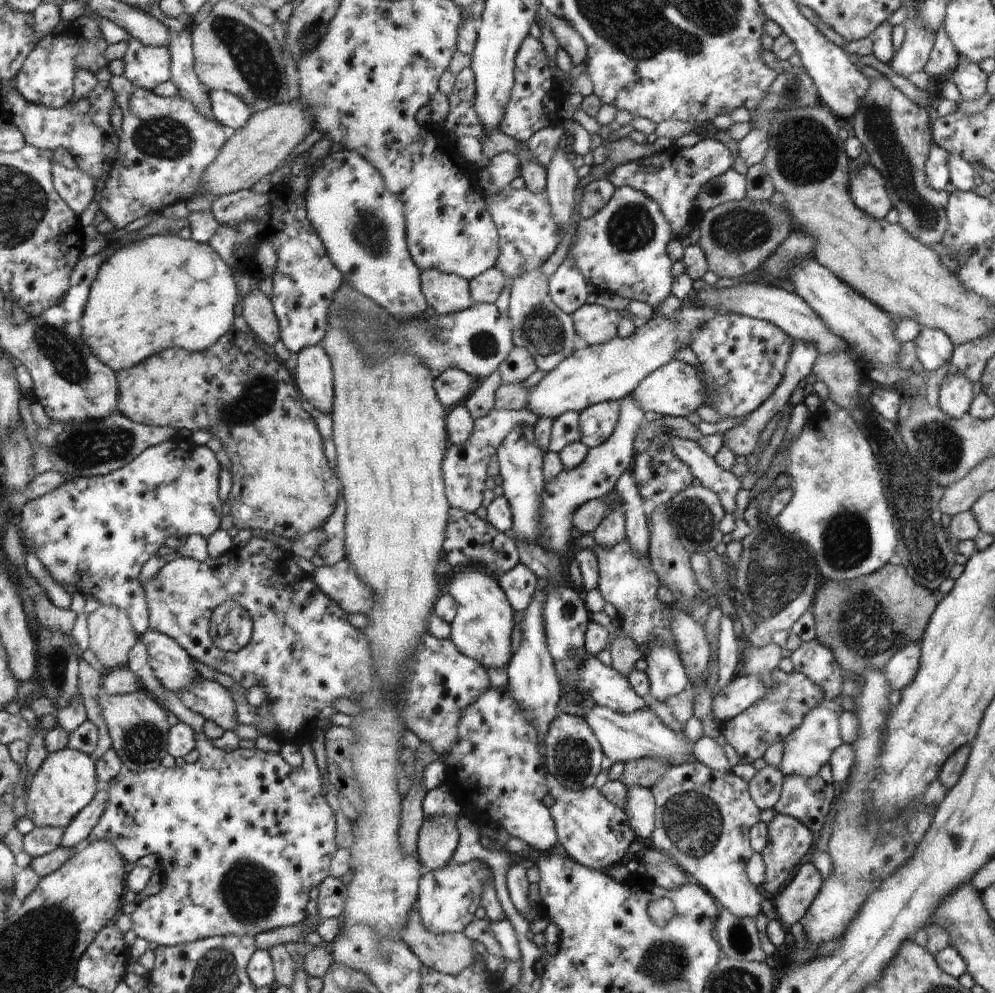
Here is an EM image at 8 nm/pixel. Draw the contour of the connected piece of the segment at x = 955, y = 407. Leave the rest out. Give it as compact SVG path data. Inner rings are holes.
M963 374L946 375L939 392L940 408L948 416L956 419L966 415L974 400L972 388L974 386Z

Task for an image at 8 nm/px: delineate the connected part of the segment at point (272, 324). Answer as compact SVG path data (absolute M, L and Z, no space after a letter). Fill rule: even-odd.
M254 289L244 296L241 315L246 320L250 332L273 348L279 339L278 319L275 317L271 300L260 289Z

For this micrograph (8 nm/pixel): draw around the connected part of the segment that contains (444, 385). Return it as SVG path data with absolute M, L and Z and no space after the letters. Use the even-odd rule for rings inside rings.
M446 369L435 376L435 392L444 408L451 410L464 404L467 396L477 384L477 380L460 369Z

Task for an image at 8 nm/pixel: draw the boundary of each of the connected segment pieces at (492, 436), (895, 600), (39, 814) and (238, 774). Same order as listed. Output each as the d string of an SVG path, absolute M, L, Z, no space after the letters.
M493 407L488 414L474 421L474 426L468 440L458 446L447 448L442 466L444 480L446 481L447 500L452 507L475 513L482 504L484 494L484 480L488 478L488 462L503 446L511 430L520 423L534 428L539 421L538 416L532 410L511 411L505 408Z
M893 562L859 579L827 581L814 597L810 610L815 616L815 638L833 652L844 670L858 676L868 669L882 670L896 652L907 644L920 643L926 634L927 624L937 607L936 600L926 587L922 588L912 576L906 576L906 569Z
M68 746L52 753L42 768L33 776L26 796L28 817L41 826L67 829L92 804L99 792L99 768L95 757Z
M195 733L195 748L198 749L199 758L194 763L185 763L182 767L166 768L160 765L147 771L136 772L125 769L118 778L110 783L108 790L111 792L108 808L104 816L93 830L87 843L96 841L111 841L123 854L128 864L140 860L142 854L150 851L159 858L158 868L165 876L165 882L158 894L146 898L138 904L137 909L132 914L132 929L138 937L156 942L158 947L170 945L183 945L200 939L207 939L216 935L238 935L255 937L257 934L265 933L277 928L289 927L304 922L306 918L306 904L308 904L308 892L319 886L319 884L330 875L329 866L331 858L336 852L336 842L334 842L334 812L328 806L328 802L322 798L322 780L314 754L305 749L303 766L296 768L289 765L284 757L278 752L266 752L256 749L236 748L226 752L212 745L207 736L202 733Z

